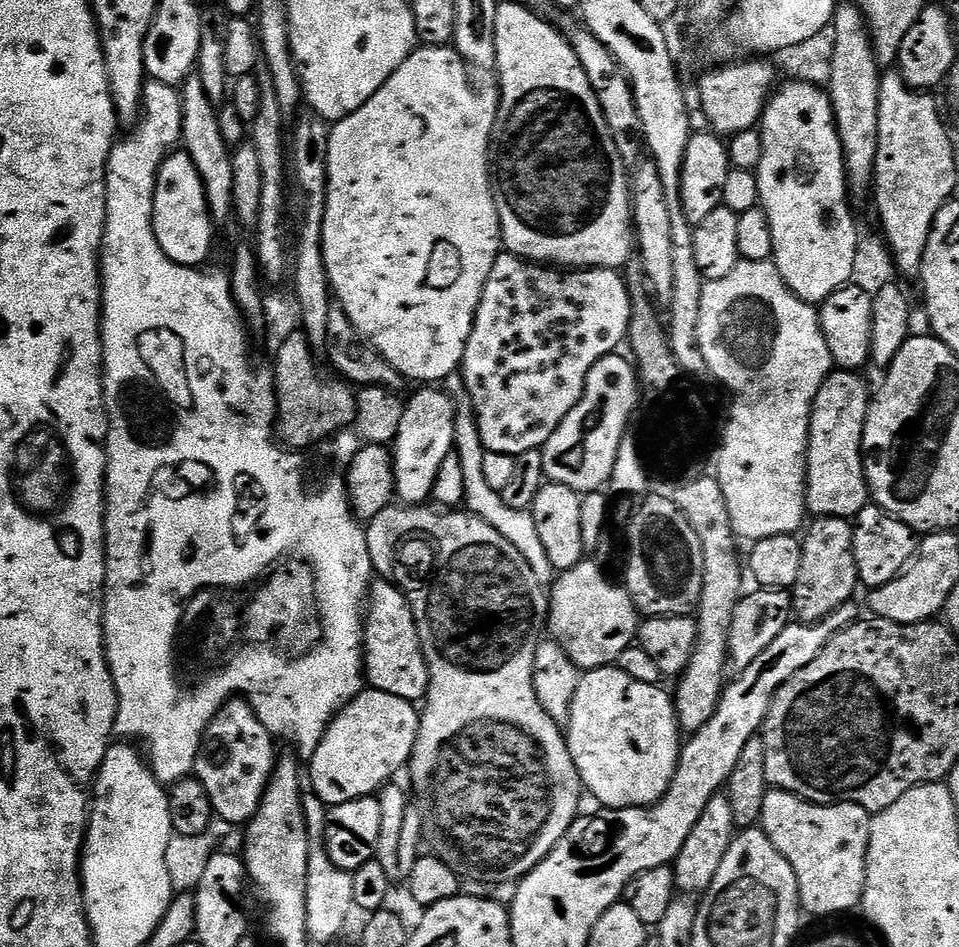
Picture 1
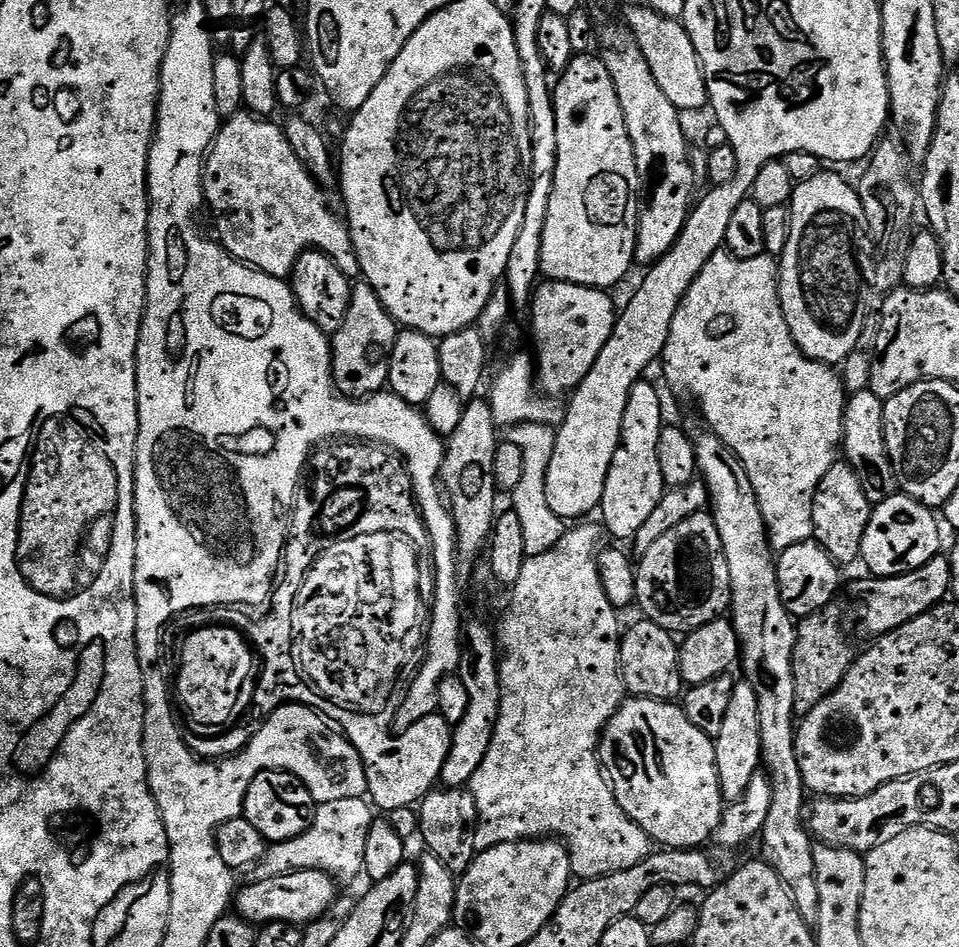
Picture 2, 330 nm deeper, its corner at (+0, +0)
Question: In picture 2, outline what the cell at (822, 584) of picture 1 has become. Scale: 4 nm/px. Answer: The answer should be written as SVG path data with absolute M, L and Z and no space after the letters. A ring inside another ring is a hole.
M838 462L826 470L826 478L818 486L814 494L814 530L812 535L816 543L821 544L830 554L837 566L857 563L862 550L862 538L866 534L866 526L872 517L873 504L862 488L862 482L856 471L847 462Z

